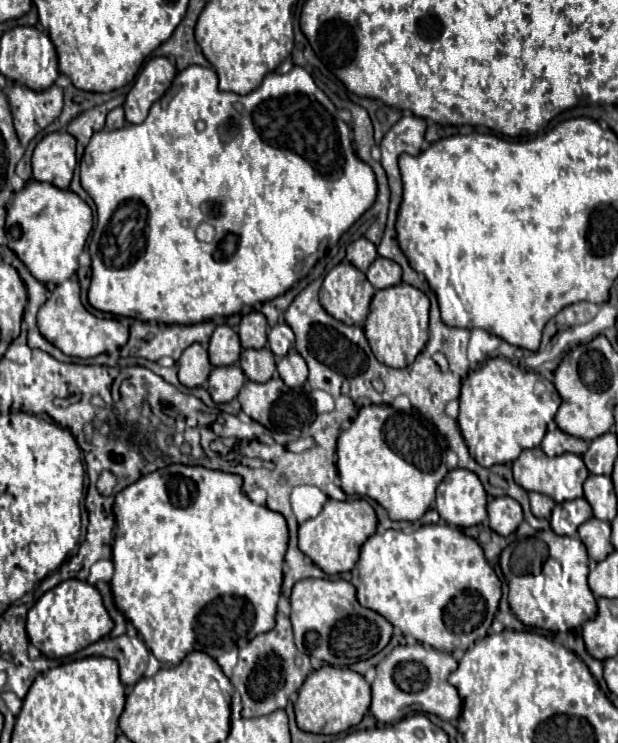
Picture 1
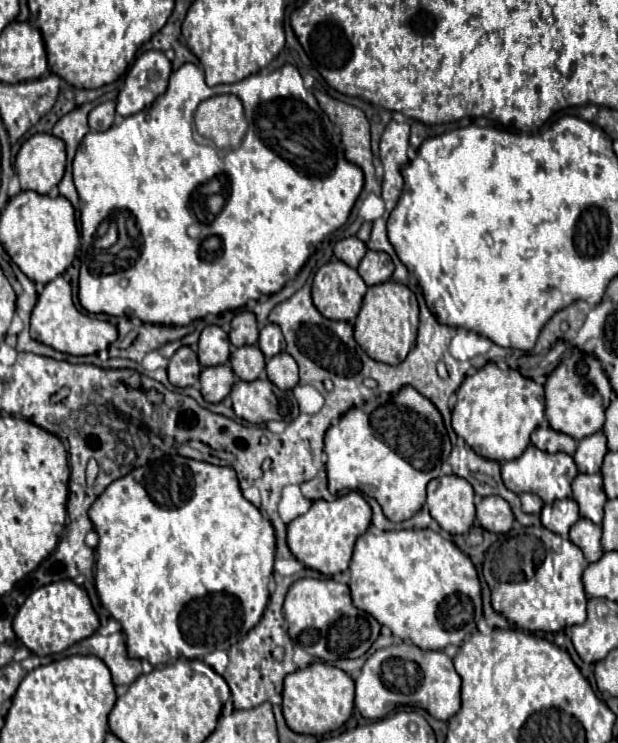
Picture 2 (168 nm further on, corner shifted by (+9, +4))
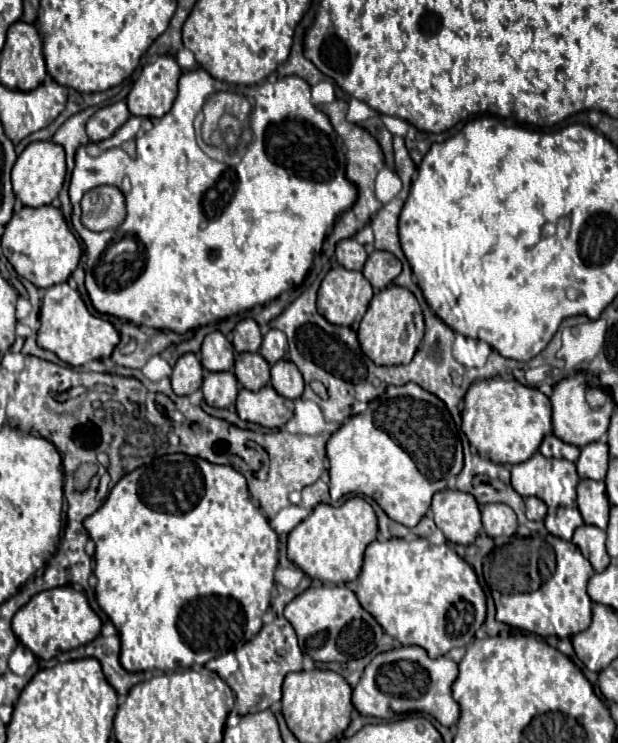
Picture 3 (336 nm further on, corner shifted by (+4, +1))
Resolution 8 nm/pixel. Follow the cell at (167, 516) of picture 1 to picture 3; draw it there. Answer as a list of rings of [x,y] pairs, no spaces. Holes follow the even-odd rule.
[[[184,453],[164,455],[154,459],[152,467],[138,467],[132,473],[124,475],[110,491],[104,505],[92,515],[84,519],[84,527],[90,539],[96,545],[94,553],[94,575],[96,575],[96,601],[100,609],[110,617],[114,627],[120,633],[120,663],[126,671],[174,671],[180,665],[204,665],[206,661],[218,657],[220,653],[234,651],[236,647],[250,641],[262,627],[262,615],[270,607],[270,597],[274,589],[274,569],[278,565],[279,538],[276,531],[270,527],[268,519],[260,513],[256,505],[252,505],[246,479],[242,473],[232,469],[230,465],[216,465],[200,457],[190,457]]]

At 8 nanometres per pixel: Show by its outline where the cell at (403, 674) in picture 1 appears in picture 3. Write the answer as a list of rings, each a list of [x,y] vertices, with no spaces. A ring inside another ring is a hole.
[[[400,647],[376,655],[360,683],[354,687],[352,703],[362,715],[390,719],[390,711],[402,713],[428,713],[444,727],[452,727],[460,717],[460,707],[452,697],[452,681],[458,677],[458,665],[448,657],[430,659],[422,647]]]

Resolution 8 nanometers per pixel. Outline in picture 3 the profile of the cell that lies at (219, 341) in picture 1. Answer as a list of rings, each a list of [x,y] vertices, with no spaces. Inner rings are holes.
[[[220,331],[206,335],[202,343],[202,367],[208,371],[230,371],[232,365],[234,365],[232,343]]]

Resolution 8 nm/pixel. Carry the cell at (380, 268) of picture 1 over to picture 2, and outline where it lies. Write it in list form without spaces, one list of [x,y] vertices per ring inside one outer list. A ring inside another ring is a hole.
[[[369,250],[357,268],[359,276],[367,282],[367,286],[387,282],[393,276],[393,270],[395,266],[391,258],[385,252],[375,252],[375,250]]]

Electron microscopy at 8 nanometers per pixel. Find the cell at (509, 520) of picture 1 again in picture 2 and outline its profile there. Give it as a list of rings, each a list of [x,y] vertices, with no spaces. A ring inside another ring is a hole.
[[[499,496],[481,498],[481,502],[477,504],[477,520],[485,530],[495,534],[509,532],[515,522],[509,502]]]

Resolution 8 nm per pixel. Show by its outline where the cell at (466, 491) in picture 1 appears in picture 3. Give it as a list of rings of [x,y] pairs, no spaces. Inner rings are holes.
[[[440,491],[432,499],[434,523],[450,543],[470,545],[480,533],[480,509],[470,493]]]

